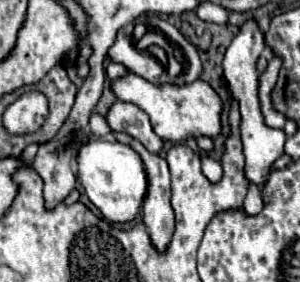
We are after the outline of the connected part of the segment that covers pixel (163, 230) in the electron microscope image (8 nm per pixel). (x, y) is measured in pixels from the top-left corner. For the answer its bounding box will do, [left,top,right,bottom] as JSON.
[112,132,174,250]

